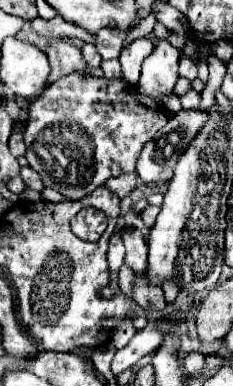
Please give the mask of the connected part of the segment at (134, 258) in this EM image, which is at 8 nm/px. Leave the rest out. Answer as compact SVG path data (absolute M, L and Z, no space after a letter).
M127 228L121 234L124 246L126 246L126 264L134 272L146 270L148 262L148 245L143 234L135 228Z

